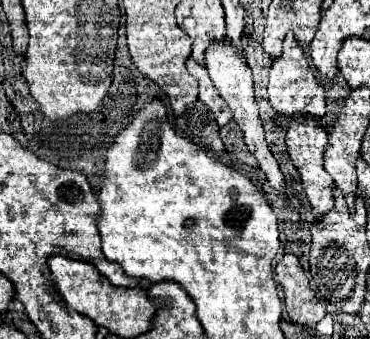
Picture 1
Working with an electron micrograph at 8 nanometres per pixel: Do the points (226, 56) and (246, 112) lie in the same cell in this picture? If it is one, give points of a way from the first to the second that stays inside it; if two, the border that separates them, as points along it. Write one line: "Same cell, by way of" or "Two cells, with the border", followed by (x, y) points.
Same cell, by way of (242, 84)

